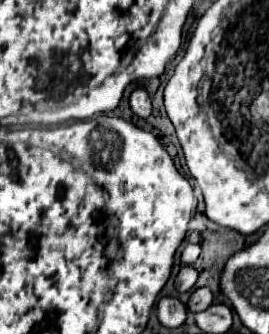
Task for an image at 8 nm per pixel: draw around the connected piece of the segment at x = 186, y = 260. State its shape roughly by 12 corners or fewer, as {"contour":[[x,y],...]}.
{"contour":[[189,242],[181,260],[193,264],[201,254],[201,246]]}

